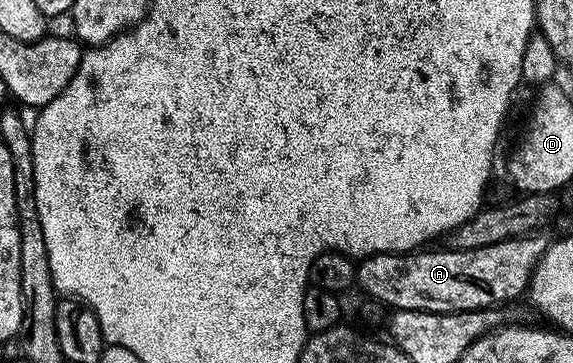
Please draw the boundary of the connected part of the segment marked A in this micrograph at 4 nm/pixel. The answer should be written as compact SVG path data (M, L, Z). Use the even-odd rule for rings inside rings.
M528 236L525 238L510 238L507 242L498 242L497 244L489 244L489 248L473 248L472 250L448 250L440 248L440 250L431 250L435 248L423 248L418 252L408 252L406 254L370 254L368 258L362 259L355 267L355 280L358 289L363 289L369 297L373 298L376 303L382 304L384 307L391 306L392 311L396 310L416 310L417 312L433 312L434 314L456 314L457 312L465 312L466 310L489 310L492 308L502 307L503 302L511 302L514 298L519 298L528 293L531 285L531 277L539 259L546 252L549 242L548 239L539 238L543 236Z

